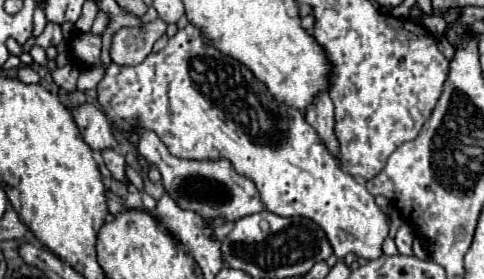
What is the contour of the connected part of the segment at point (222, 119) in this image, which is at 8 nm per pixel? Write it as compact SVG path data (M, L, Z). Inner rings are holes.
M187 24L187 28L179 30L179 40L169 40L165 50L149 54L135 68L111 64L97 86L97 100L117 128L129 134L135 124L143 130L153 130L177 158L229 160L237 174L253 180L261 194L261 202L269 212L279 216L303 216L317 222L327 234L337 258L343 258L349 252L367 260L383 256L381 246L389 236L389 216L375 204L375 196L341 168L317 130L307 124L301 110L287 104L277 106L267 86L263 84L261 90L261 82L247 66L209 46L197 26Z

